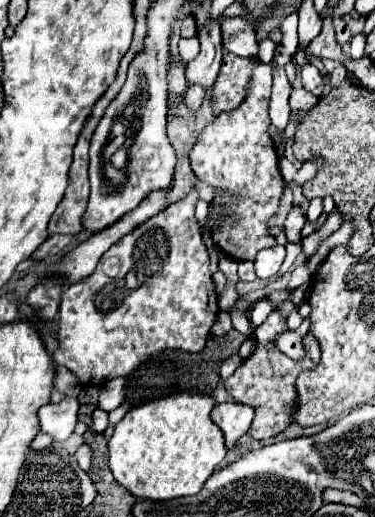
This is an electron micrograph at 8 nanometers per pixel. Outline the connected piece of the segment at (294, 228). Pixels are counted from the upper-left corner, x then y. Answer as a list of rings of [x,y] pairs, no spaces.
[[[294,206],[284,222],[284,234],[286,234],[286,242],[298,244],[300,242],[300,230],[306,224],[306,216],[302,214],[302,210],[298,206]]]

